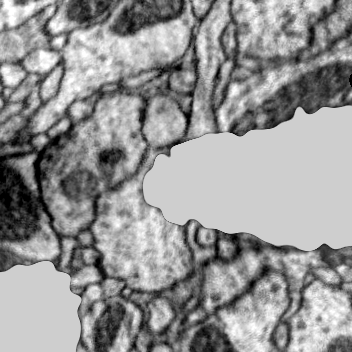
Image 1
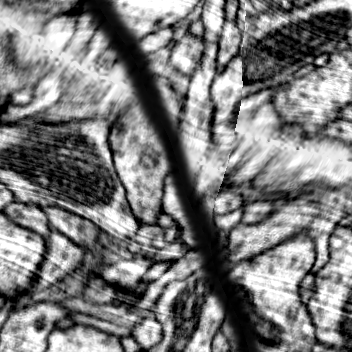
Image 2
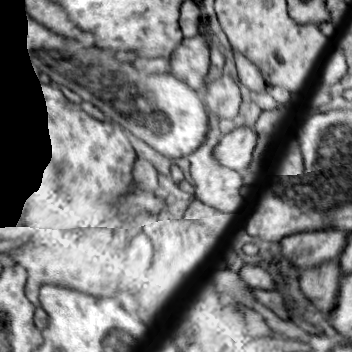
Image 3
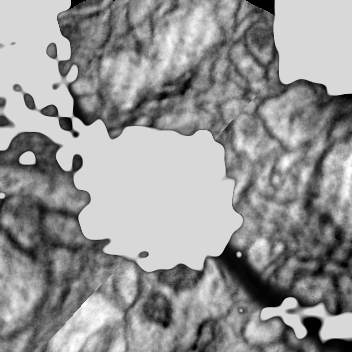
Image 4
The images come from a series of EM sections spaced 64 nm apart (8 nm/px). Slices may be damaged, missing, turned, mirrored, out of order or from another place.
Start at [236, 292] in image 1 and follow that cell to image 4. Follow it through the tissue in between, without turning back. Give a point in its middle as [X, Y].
[312, 295]

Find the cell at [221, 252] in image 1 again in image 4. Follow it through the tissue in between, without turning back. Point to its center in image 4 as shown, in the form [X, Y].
[287, 278]

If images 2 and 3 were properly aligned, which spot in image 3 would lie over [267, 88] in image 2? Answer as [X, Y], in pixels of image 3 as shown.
[135, 141]

